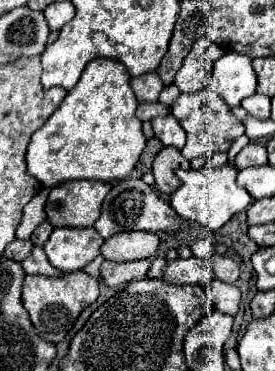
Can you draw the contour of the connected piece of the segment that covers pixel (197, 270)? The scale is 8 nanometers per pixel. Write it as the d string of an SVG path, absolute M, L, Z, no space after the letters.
M196 256L188 258L188 260L176 258L176 260L168 262L162 278L168 282L174 282L174 284L210 286L210 282L214 280L214 270L210 268L208 260L200 260Z

